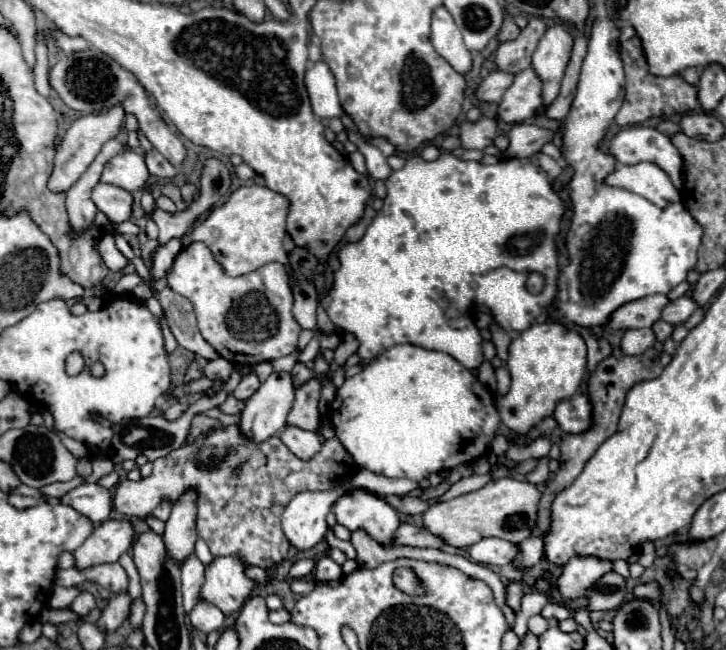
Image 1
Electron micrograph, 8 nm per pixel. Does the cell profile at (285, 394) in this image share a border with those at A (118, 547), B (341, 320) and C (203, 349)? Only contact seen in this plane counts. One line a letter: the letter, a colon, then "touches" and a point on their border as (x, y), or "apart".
A: apart
B: apart
C: apart

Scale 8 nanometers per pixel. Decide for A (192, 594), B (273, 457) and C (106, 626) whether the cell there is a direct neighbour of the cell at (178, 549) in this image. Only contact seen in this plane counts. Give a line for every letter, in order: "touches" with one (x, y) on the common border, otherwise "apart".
A: touches (186, 557)
B: touches (196, 504)
C: apart

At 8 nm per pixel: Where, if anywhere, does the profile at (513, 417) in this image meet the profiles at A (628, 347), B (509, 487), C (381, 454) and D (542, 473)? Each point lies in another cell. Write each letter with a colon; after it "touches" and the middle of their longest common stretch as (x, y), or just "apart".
A: apart
B: apart
C: touches (498, 411)
D: apart

